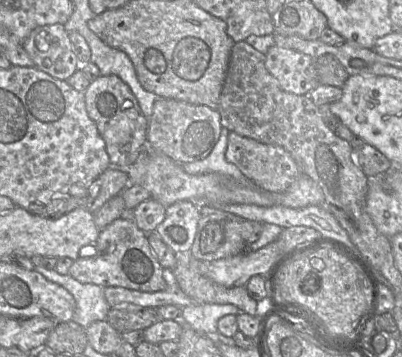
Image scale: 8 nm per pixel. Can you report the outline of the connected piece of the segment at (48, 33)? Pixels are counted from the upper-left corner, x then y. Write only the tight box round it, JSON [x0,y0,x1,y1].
[22,24,81,81]

